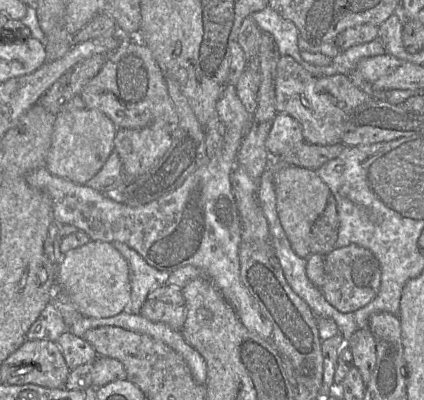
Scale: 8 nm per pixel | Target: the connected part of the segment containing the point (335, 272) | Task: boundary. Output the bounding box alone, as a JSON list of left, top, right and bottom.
[321,245,381,313]

